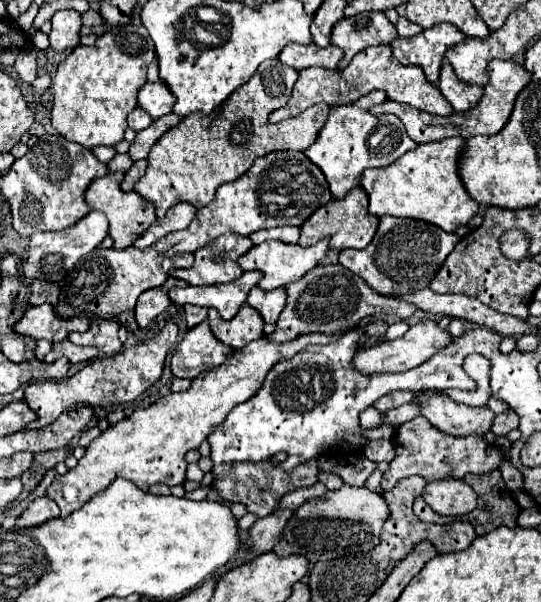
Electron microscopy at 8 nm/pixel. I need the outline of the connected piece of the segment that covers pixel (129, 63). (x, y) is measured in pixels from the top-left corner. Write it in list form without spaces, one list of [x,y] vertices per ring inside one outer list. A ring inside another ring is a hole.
[[[144,26],[110,28],[92,46],[76,46],[52,78],[52,126],[84,148],[114,146],[124,138],[126,116],[138,106],[138,90],[154,60],[154,42]]]

